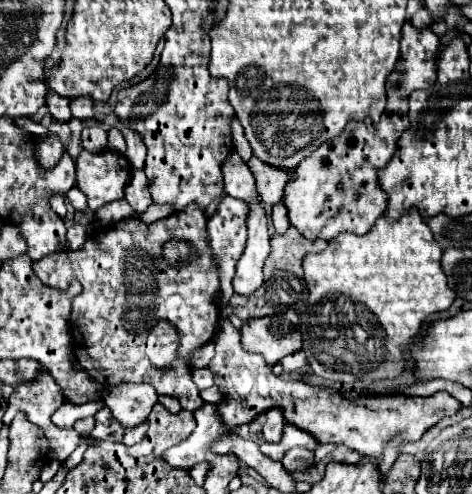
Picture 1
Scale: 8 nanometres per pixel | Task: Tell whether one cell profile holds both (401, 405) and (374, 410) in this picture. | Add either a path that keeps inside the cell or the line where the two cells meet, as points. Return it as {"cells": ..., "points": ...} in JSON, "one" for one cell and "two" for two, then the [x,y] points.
{"cells":"one","points":[[385,403]]}

